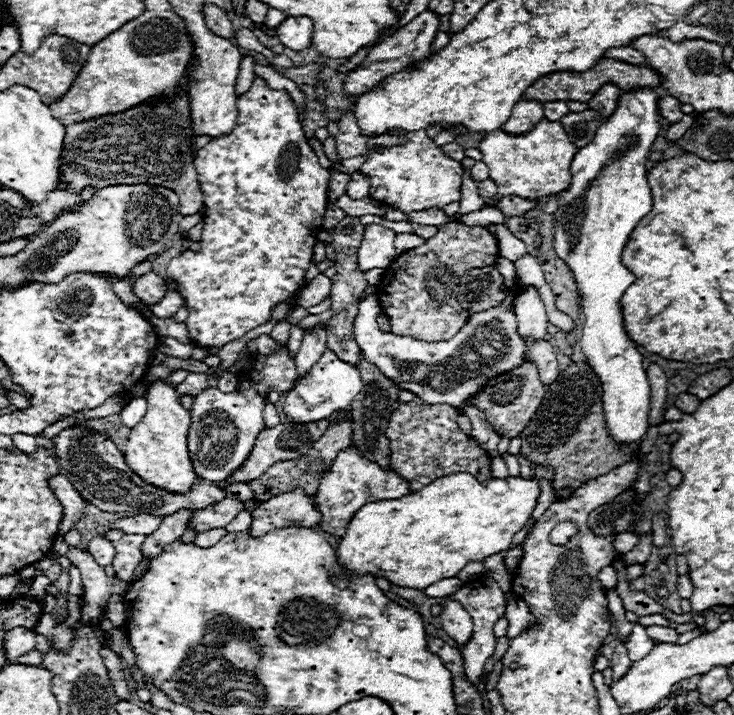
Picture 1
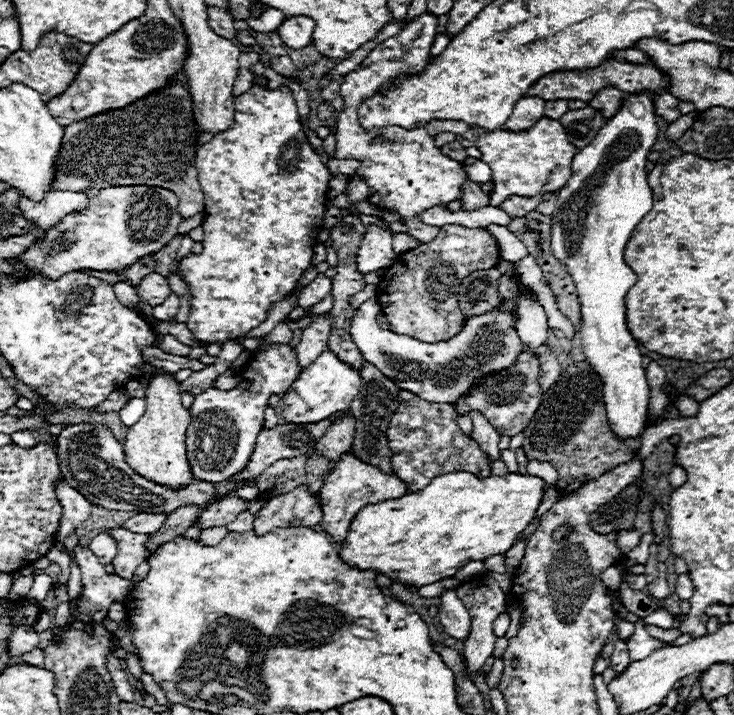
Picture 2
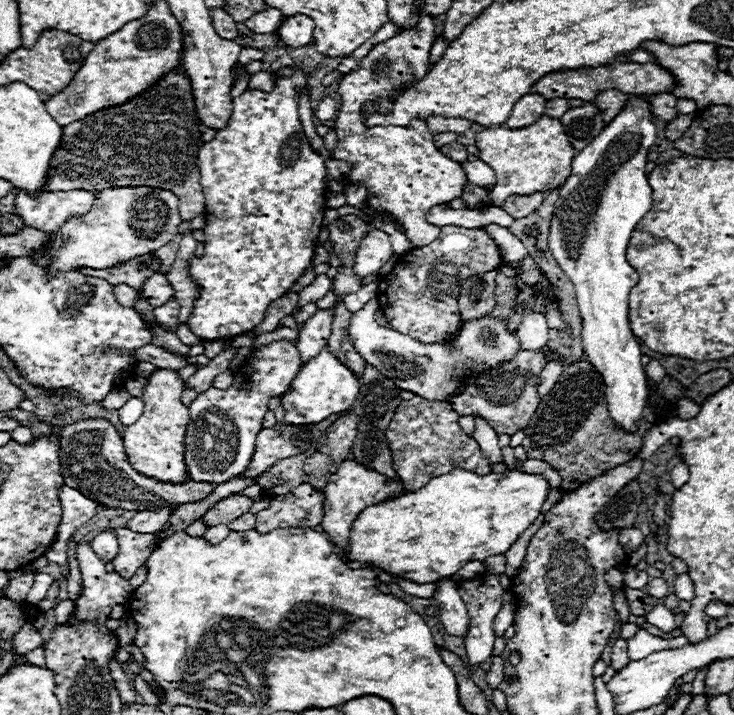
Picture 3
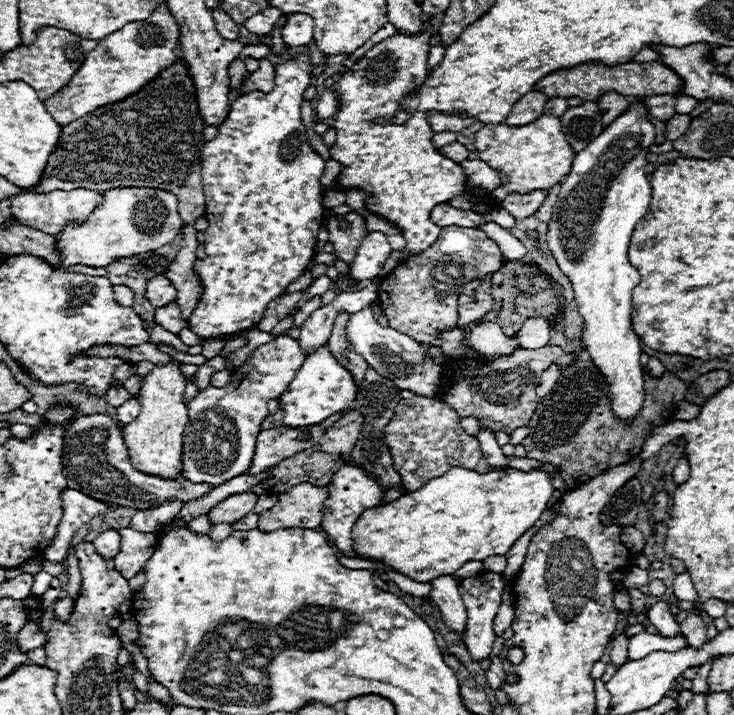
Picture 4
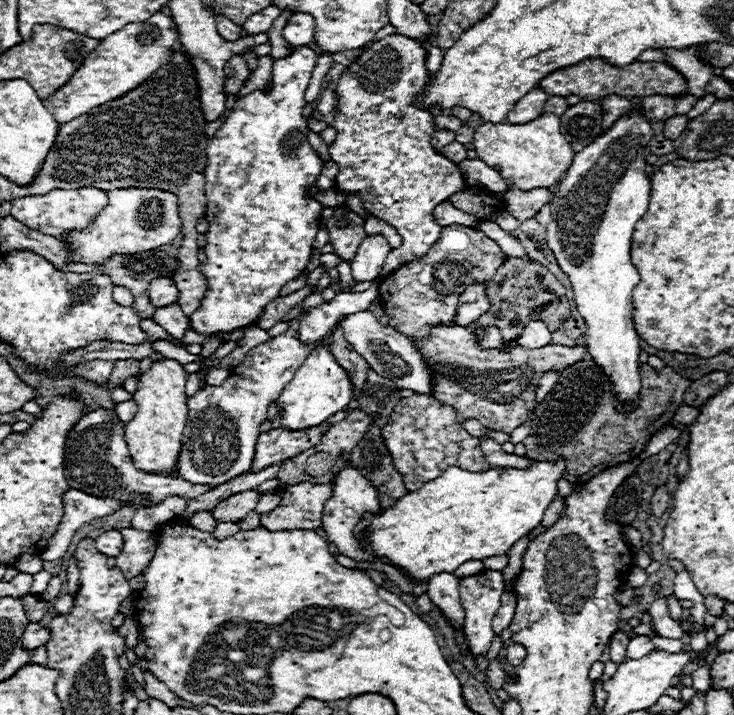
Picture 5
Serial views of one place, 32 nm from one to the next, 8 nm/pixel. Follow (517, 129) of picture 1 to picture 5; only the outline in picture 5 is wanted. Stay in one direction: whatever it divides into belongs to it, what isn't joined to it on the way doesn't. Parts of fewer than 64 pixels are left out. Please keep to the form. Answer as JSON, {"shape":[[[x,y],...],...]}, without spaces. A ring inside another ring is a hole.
{"shape":[[[534,88],[526,96],[522,96],[522,100],[518,104],[514,104],[512,112],[508,112],[506,122],[508,124],[526,124],[526,122],[536,120],[540,114],[544,114],[546,100],[548,100],[548,94],[544,94],[544,90],[540,90],[540,88]]]}

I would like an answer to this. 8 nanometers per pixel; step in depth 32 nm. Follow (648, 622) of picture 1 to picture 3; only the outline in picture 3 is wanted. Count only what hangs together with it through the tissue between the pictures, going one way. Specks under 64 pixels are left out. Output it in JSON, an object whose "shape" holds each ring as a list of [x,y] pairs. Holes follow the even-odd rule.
{"shape":[[[662,604],[654,606],[654,610],[650,614],[646,614],[646,622],[664,630],[664,632],[670,632],[670,630],[676,630],[676,616]]]}

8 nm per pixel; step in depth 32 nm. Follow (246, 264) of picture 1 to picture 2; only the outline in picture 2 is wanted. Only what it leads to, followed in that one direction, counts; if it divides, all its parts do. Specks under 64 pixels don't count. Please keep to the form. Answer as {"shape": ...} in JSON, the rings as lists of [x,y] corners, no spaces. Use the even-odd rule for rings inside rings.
{"shape":[[[253,85],[246,94],[240,94],[236,98],[236,114],[234,114],[234,126],[218,136],[214,136],[208,144],[204,144],[202,148],[198,148],[196,152],[196,170],[198,170],[198,180],[204,192],[204,240],[202,240],[202,252],[200,254],[188,254],[182,260],[174,260],[170,264],[170,274],[180,274],[184,278],[184,282],[190,288],[190,318],[186,320],[186,326],[190,328],[192,336],[200,342],[200,344],[226,344],[228,340],[236,340],[242,338],[248,330],[256,328],[258,324],[262,324],[268,318],[268,310],[274,302],[280,302],[284,298],[288,298],[294,288],[298,286],[302,274],[308,270],[308,266],[312,264],[312,256],[314,256],[314,246],[316,246],[316,236],[322,230],[322,220],[324,220],[324,212],[326,212],[326,192],[328,192],[328,182],[330,182],[330,172],[328,168],[320,162],[320,156],[312,150],[312,146],[306,140],[306,134],[302,130],[300,124],[300,116],[298,116],[298,108],[296,102],[292,98],[292,92],[282,86],[278,90],[264,89],[260,85]]]}

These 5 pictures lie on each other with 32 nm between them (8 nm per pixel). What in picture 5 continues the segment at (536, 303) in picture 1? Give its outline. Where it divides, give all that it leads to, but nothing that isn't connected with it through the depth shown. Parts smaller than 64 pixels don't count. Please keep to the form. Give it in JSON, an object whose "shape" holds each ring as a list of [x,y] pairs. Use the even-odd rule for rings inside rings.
{"shape":[[[532,320],[530,324],[526,324],[526,328],[522,330],[522,334],[518,336],[516,340],[522,348],[528,348],[528,350],[536,350],[536,348],[542,348],[542,346],[548,346],[550,344],[550,330],[544,322],[540,320]]]}

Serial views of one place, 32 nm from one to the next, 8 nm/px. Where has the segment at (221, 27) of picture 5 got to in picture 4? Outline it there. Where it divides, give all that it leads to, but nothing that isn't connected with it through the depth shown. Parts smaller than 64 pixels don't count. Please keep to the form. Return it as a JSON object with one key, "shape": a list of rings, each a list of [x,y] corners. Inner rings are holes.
{"shape":[[[212,10],[212,18],[214,18],[214,24],[216,24],[216,30],[222,38],[226,40],[236,40],[240,34],[238,34],[238,24],[228,18],[228,14],[224,14],[222,10]]]}

